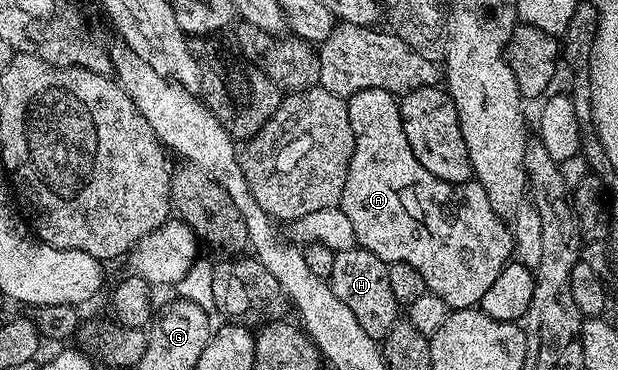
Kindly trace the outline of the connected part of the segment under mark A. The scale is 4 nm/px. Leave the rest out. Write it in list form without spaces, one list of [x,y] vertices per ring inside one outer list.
[[[366,88],[352,94],[347,103],[356,139],[339,207],[350,216],[359,249],[374,252],[374,256],[389,264],[401,262],[418,268],[422,280],[426,280],[428,293],[437,294],[449,311],[479,307],[490,284],[498,280],[502,268],[513,257],[513,231],[509,223],[494,212],[490,196],[486,196],[486,188],[480,182],[447,182],[422,168],[410,148],[410,140],[406,140],[406,132],[402,132],[397,95],[382,88]]]

